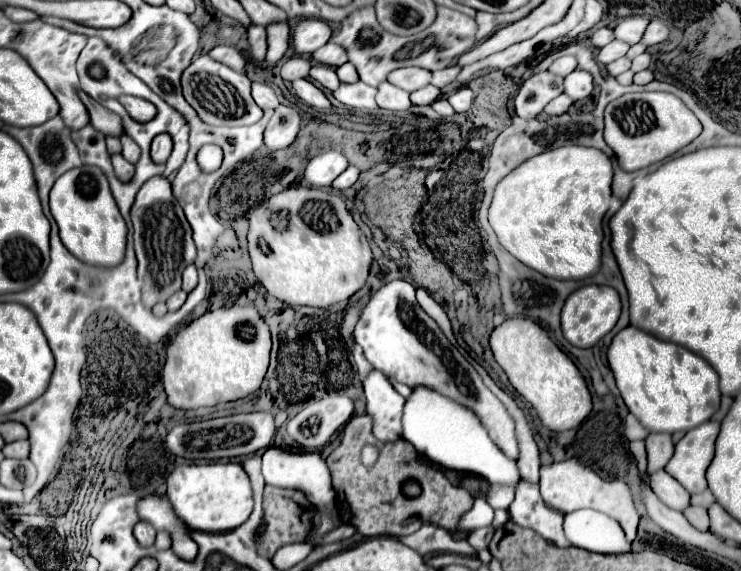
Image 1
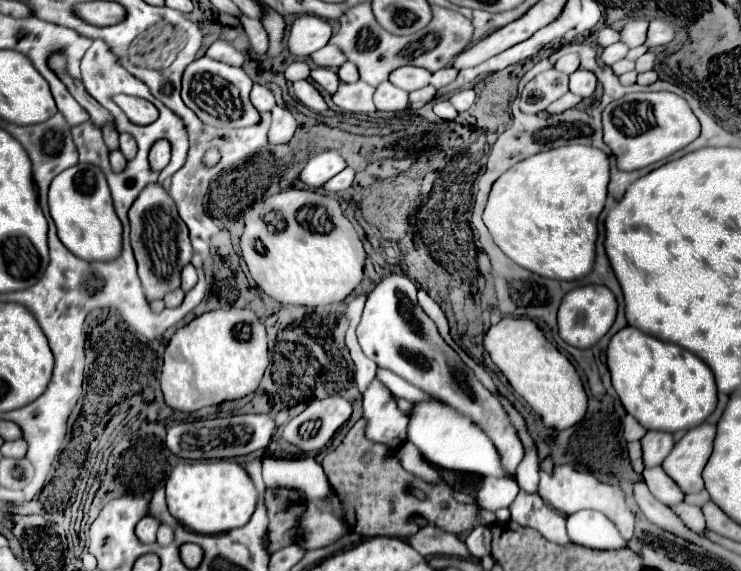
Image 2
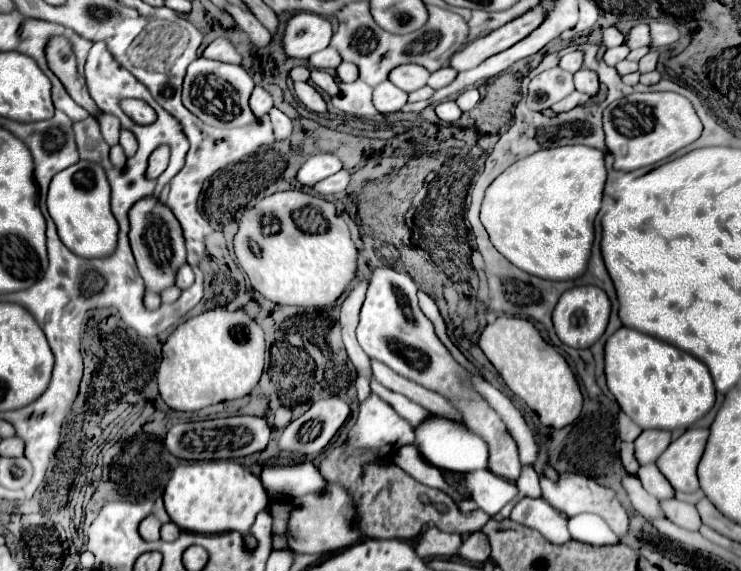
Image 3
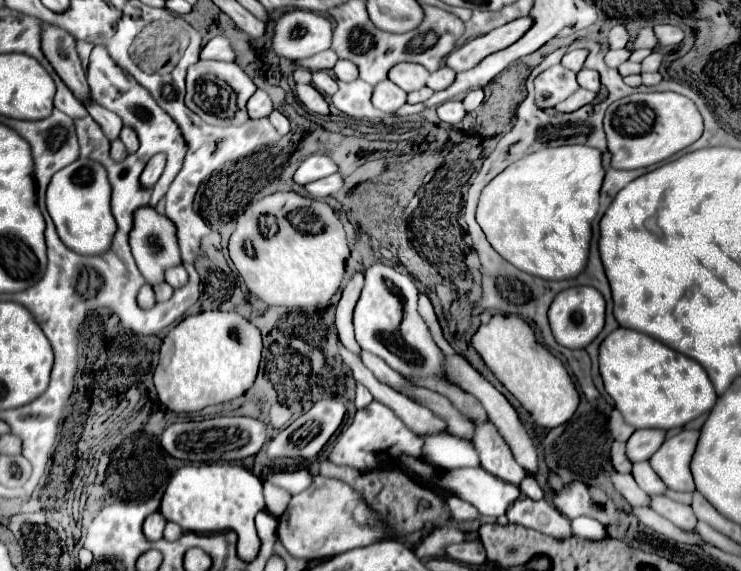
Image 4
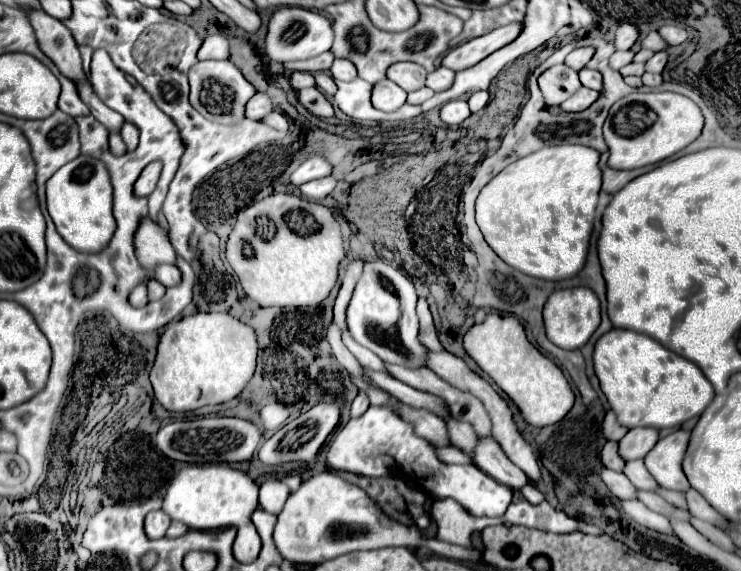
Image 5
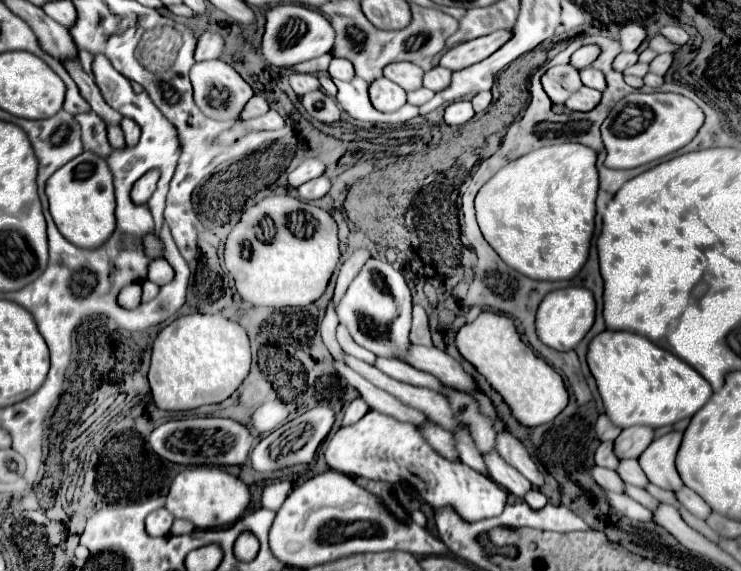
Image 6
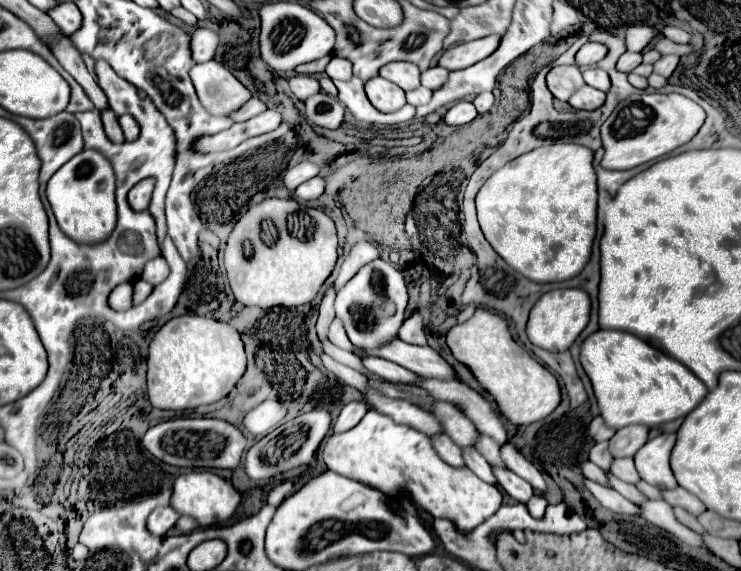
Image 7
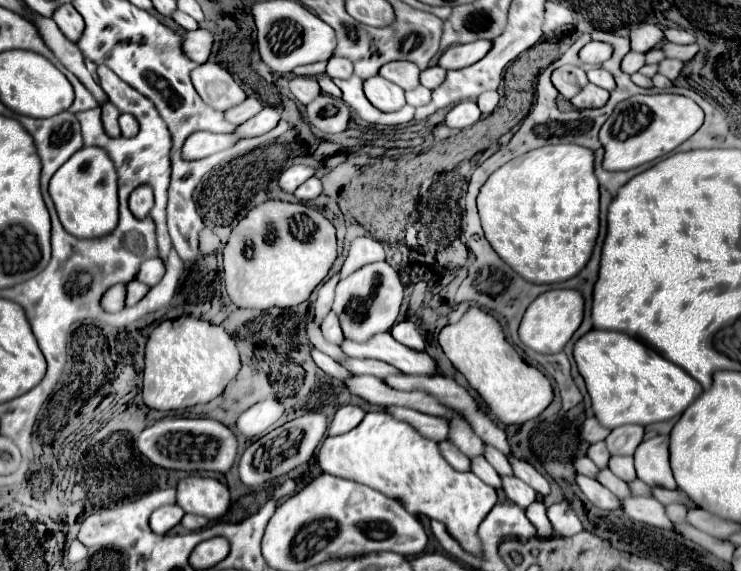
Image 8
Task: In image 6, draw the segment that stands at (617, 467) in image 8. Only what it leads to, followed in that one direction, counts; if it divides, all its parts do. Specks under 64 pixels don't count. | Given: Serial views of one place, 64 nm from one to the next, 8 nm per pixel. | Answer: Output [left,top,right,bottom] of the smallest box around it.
[618,460,650,488]

